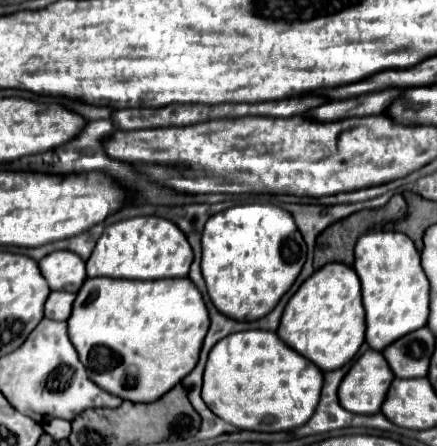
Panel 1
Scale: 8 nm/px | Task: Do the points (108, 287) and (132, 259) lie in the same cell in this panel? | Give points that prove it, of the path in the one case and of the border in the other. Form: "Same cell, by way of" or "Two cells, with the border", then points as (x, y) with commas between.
Two cells, with the border (88, 277), (109, 277), (116, 279), (127, 279), (132, 281), (149, 281), (167, 278), (187, 277)

